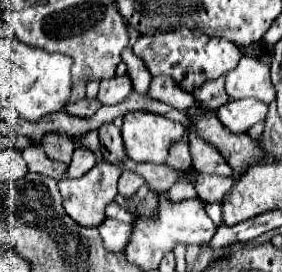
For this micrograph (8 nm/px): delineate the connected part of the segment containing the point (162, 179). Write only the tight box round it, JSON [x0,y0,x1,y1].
[121,157,181,191]

